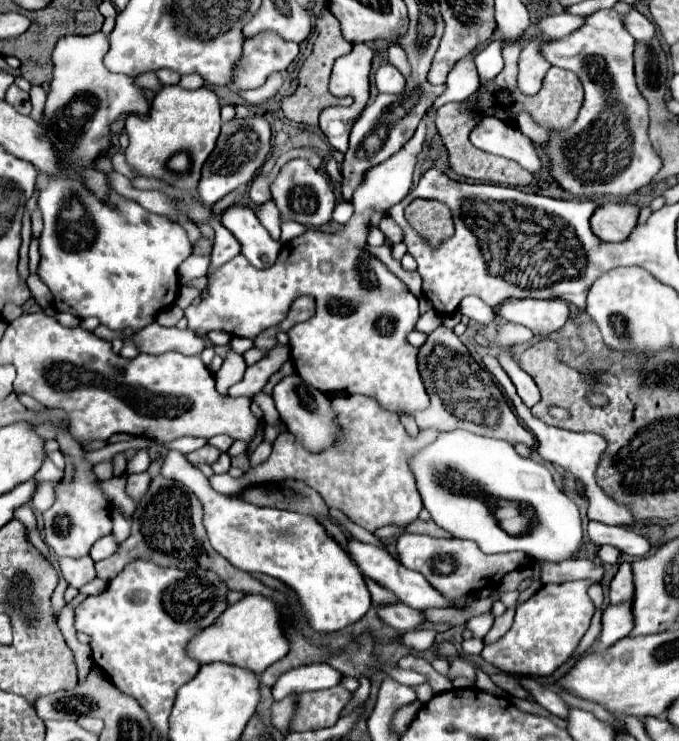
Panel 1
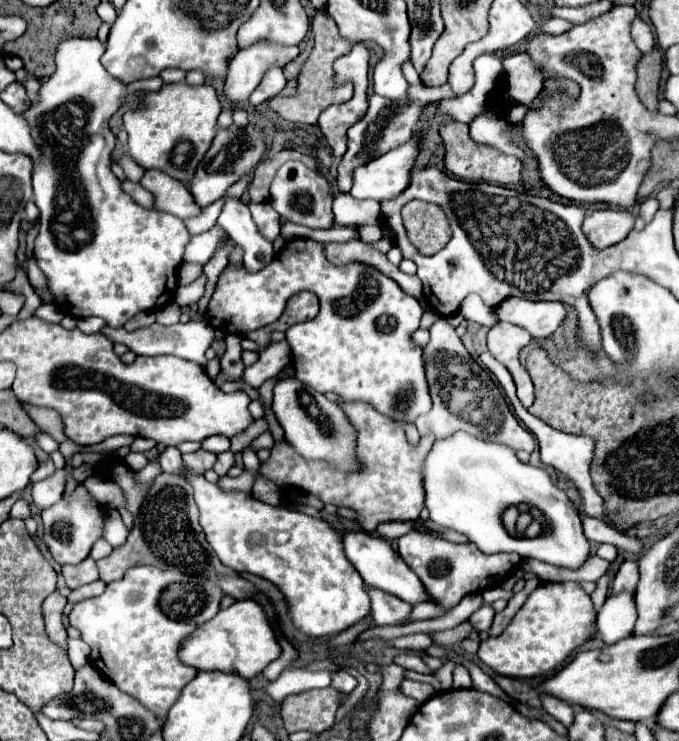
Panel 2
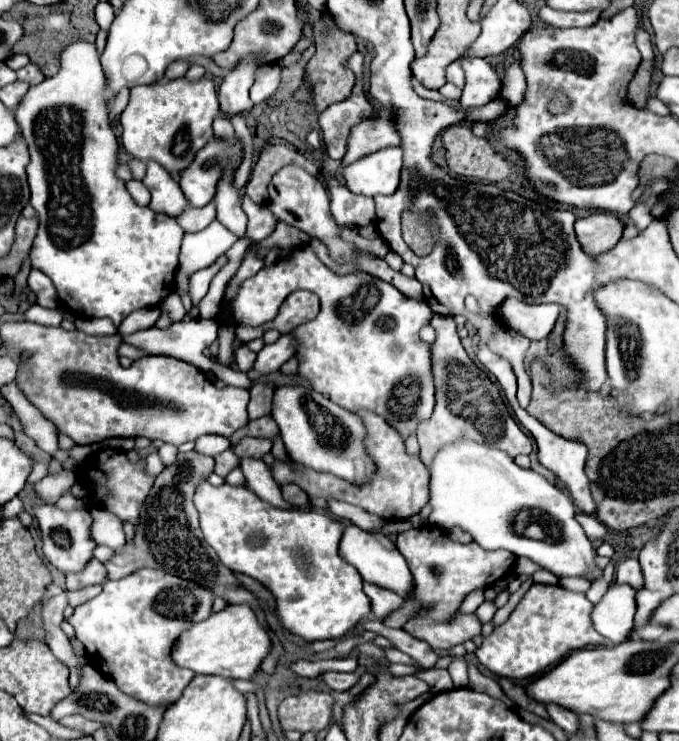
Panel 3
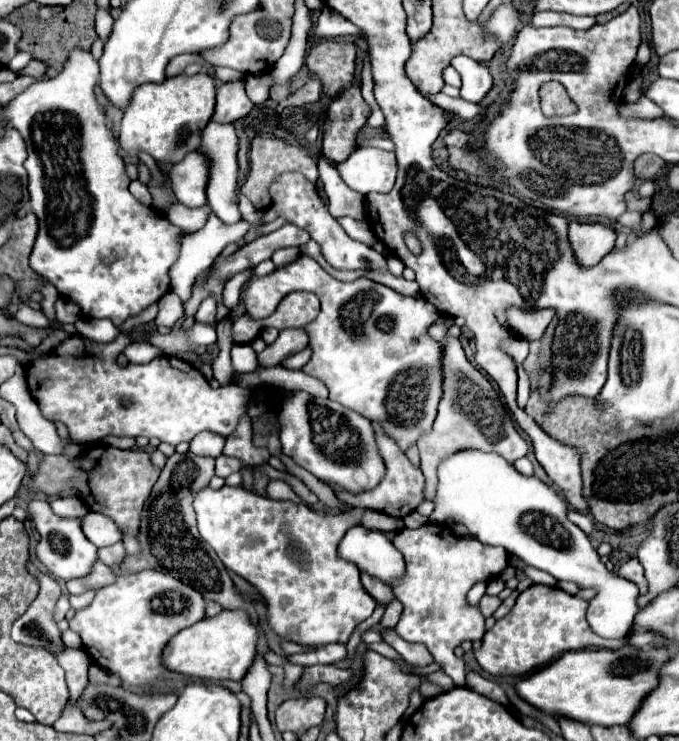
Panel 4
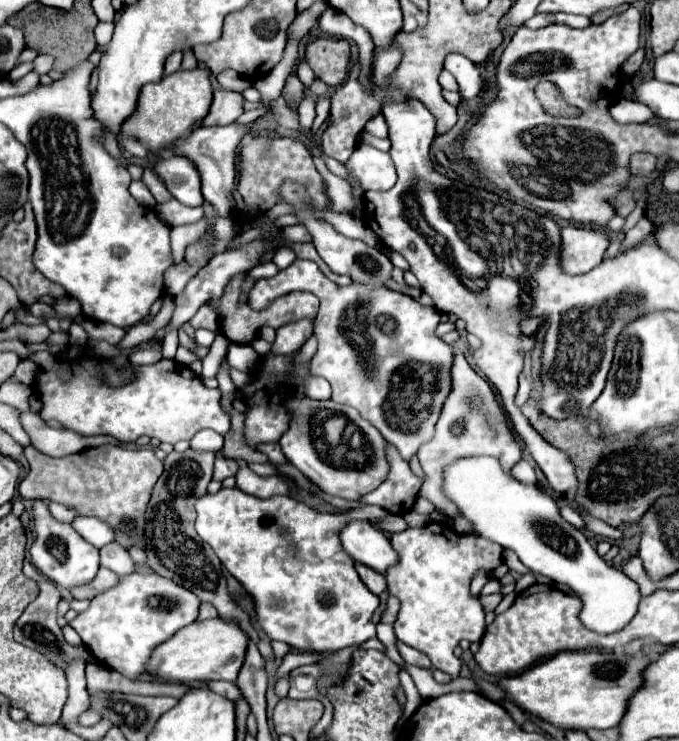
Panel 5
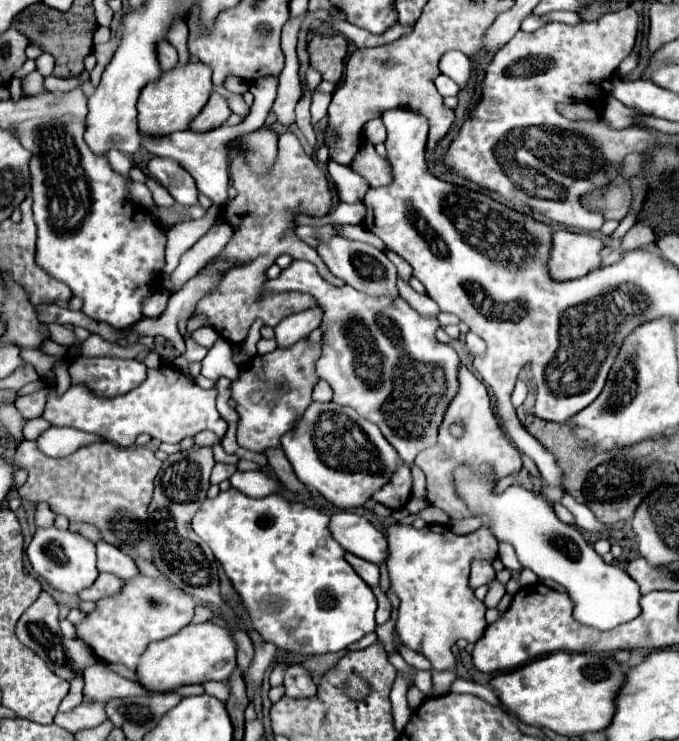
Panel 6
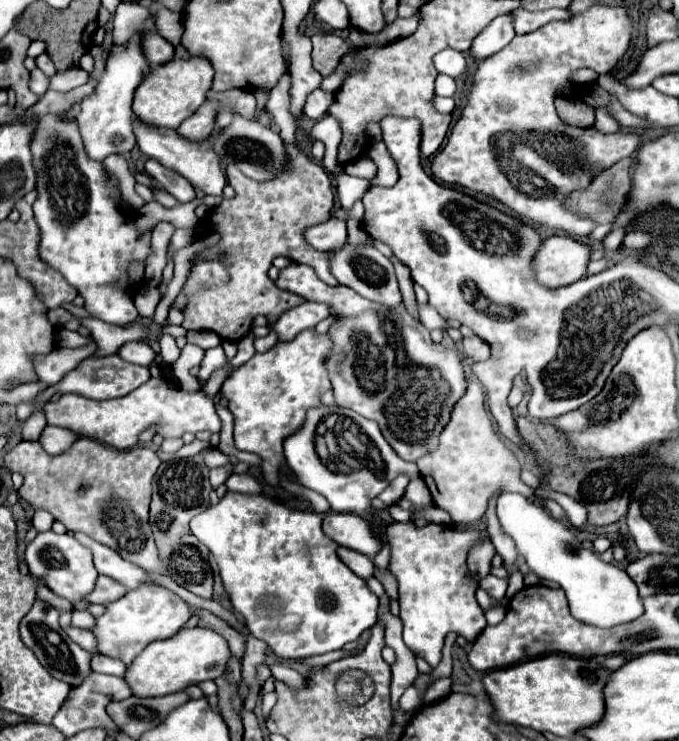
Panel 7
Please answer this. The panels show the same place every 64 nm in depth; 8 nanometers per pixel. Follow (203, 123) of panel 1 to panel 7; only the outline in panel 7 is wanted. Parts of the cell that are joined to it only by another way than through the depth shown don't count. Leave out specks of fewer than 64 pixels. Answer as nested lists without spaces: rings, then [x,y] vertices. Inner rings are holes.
[[[190,54],[188,58],[174,58],[168,64],[152,66],[134,92],[132,110],[146,124],[178,128],[178,124],[192,116],[192,112],[196,112],[196,108],[206,100],[206,92],[212,88],[212,80],[214,68],[210,60],[204,60],[204,56]]]

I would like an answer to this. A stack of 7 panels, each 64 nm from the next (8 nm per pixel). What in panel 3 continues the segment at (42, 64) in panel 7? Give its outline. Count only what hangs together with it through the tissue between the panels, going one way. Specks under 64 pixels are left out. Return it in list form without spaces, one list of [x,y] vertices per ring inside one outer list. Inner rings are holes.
[[[28,64],[28,66],[24,66],[24,68],[20,68],[20,70],[16,70],[16,76],[18,76],[18,80],[26,80],[30,86],[32,84],[38,84],[38,82],[42,82],[46,76],[42,74],[42,70],[36,66],[36,64]]]

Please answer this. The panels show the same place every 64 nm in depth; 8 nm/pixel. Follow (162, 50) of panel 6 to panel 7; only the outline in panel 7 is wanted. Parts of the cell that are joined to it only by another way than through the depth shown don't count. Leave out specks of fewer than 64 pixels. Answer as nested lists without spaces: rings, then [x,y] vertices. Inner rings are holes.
[[[146,32],[140,38],[140,46],[142,46],[142,52],[150,66],[154,66],[154,64],[160,66],[174,58],[174,46],[156,32]]]

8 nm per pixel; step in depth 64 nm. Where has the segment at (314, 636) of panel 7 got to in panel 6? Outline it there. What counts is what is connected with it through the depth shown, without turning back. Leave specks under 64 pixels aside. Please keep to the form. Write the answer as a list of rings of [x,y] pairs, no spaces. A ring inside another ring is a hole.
[[[234,488],[220,492],[214,500],[206,498],[200,512],[192,520],[192,530],[210,546],[222,564],[224,574],[232,582],[232,588],[240,596],[240,604],[248,612],[252,628],[264,642],[274,642],[278,648],[300,656],[340,652],[376,628],[376,596],[344,560],[344,548],[332,540],[328,520],[328,514],[298,502],[288,502],[278,494],[250,498]],[[270,598],[276,604],[282,604],[276,614],[266,612],[266,602]]]

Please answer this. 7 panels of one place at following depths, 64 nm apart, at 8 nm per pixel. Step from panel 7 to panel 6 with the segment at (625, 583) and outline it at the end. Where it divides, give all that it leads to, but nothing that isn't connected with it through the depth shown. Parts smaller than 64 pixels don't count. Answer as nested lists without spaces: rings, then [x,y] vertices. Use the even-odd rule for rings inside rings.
[[[470,468],[456,470],[456,490],[498,540],[514,546],[522,566],[530,568],[540,580],[550,578],[566,588],[574,604],[574,618],[580,624],[596,630],[612,630],[640,616],[638,584],[620,566],[606,564],[582,538],[578,528],[560,522],[544,496],[520,486],[510,486],[502,494],[494,494],[492,484],[474,476]]]

